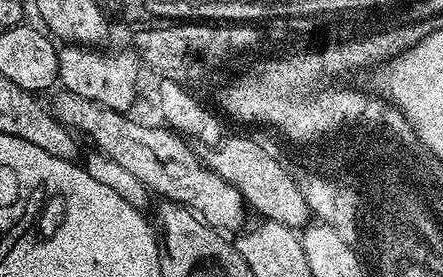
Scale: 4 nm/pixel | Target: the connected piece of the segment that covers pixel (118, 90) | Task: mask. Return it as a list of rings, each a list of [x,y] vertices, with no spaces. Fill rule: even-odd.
[[[84,45],[62,46],[57,52],[60,86],[71,93],[79,93],[79,97],[87,97],[87,101],[99,101],[99,105],[129,109],[137,99],[137,83],[142,78],[138,56],[129,49],[113,51],[110,55],[104,55],[103,52],[104,50],[90,49]]]

